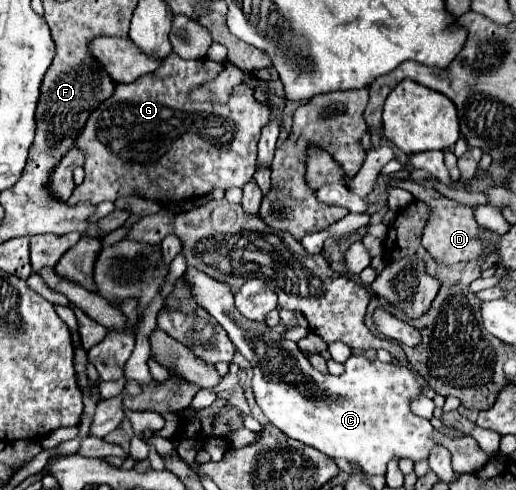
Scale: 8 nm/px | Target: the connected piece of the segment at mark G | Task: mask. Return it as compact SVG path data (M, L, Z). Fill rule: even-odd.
M169 53L159 69L155 69L153 73L147 73L143 77L139 77L137 81L129 83L129 85L115 85L115 91L111 95L111 99L103 101L95 111L91 111L91 119L87 119L83 131L79 133L79 139L75 139L75 149L81 149L85 153L85 163L83 163L83 169L85 169L85 179L81 185L77 185L71 193L71 197L67 199L69 205L75 205L77 203L77 195L81 201L91 201L95 205L99 205L101 201L115 201L117 197L125 197L125 195L139 195L139 197L145 197L145 199L155 199L155 201L163 201L165 197L169 199L183 199L183 197L189 197L189 199L197 199L201 195L205 195L207 191L215 189L215 187L221 187L221 189L229 189L229 187L243 187L245 183L249 183L253 179L253 173L255 173L255 159L257 159L257 143L259 143L259 137L261 137L261 129L271 123L271 111L267 105L259 103L255 97L253 97L253 89L249 89L247 85L239 85L235 87L229 103L225 105L217 105L217 103L191 103L187 99L189 91L199 85L199 83L205 83L205 81L211 81L213 77L217 77L221 71L221 65L219 63L213 63L209 59L193 59L193 61L185 61L181 59L179 55L175 53Z

